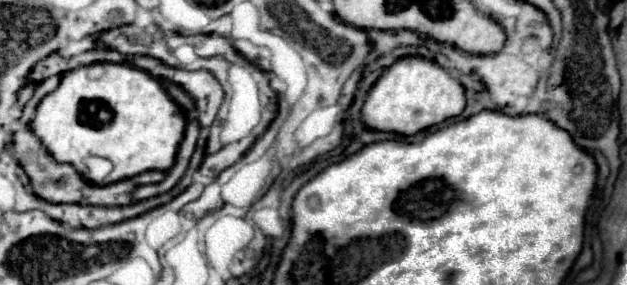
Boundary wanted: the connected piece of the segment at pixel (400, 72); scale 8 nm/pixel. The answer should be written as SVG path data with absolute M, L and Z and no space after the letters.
M402 57L388 67L370 89L362 107L362 121L376 131L414 135L460 115L464 107L464 87L448 71L424 57Z

